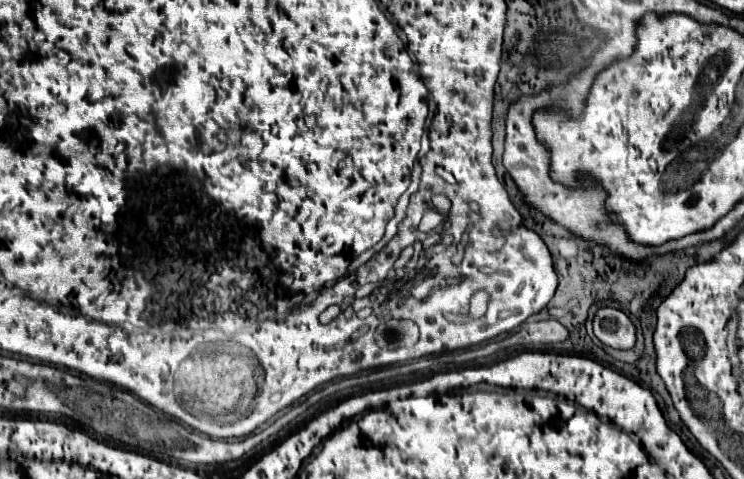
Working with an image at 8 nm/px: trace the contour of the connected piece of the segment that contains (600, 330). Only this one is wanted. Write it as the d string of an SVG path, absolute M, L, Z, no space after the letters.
M599 308L593 320L593 334L615 350L631 350L637 342L637 330L629 316L619 308Z

